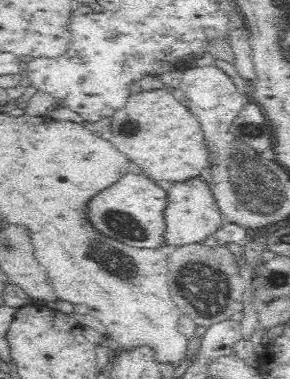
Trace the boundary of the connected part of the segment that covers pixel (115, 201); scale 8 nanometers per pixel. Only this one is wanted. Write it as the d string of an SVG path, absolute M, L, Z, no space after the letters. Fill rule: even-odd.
M124 174L118 182L108 186L90 200L92 224L116 240L124 240L132 246L160 246L164 240L164 212L168 202L168 190L156 186L150 177ZM110 214L110 220L108 220ZM144 228L144 230L142 230Z

